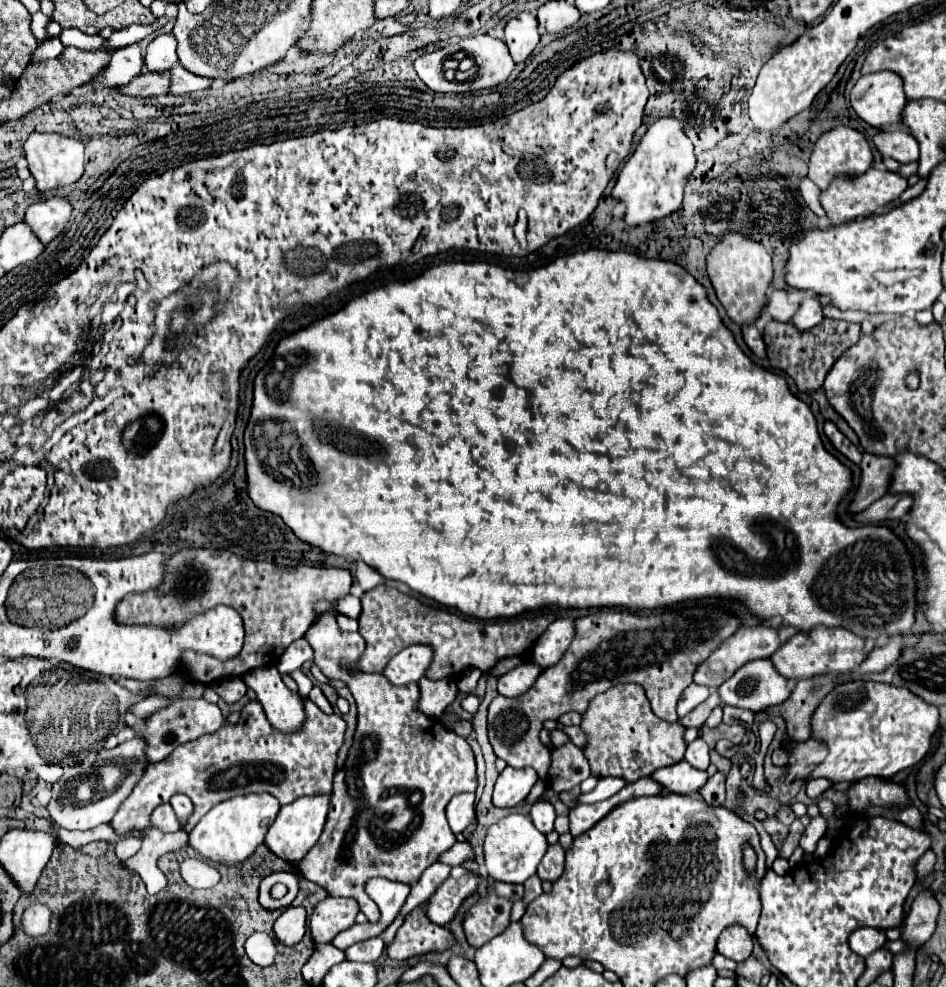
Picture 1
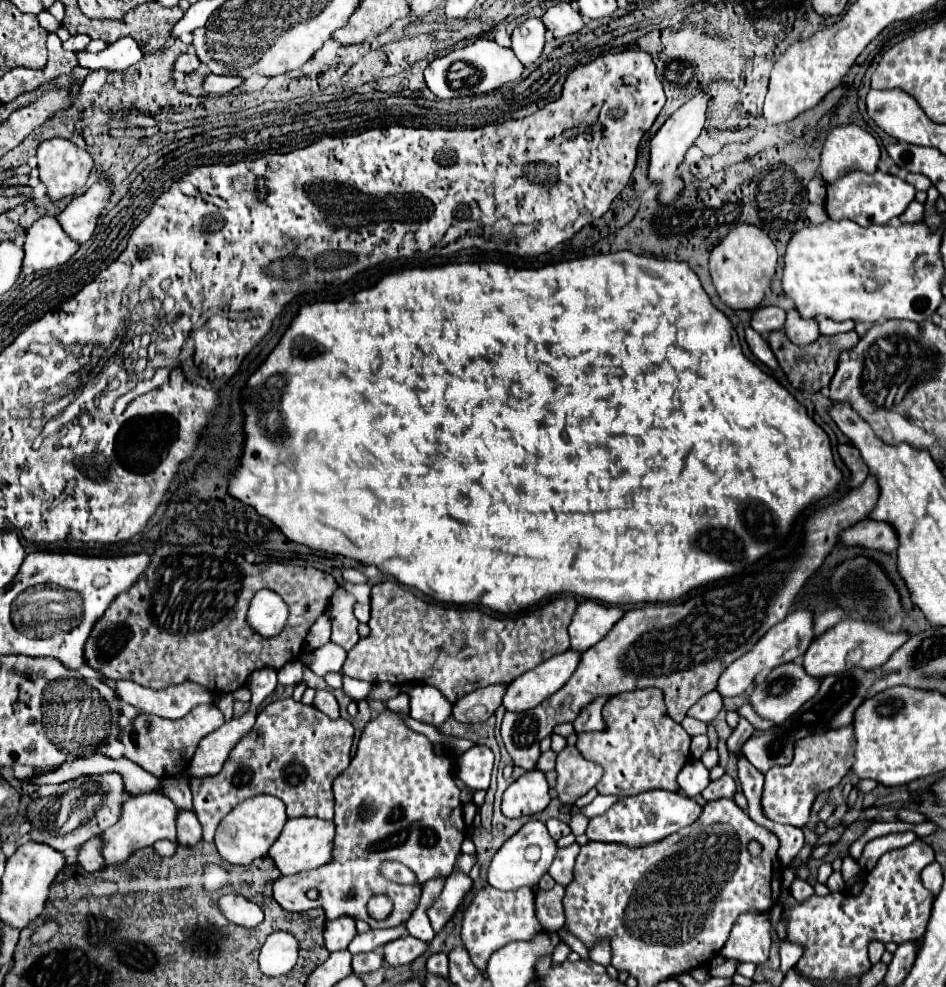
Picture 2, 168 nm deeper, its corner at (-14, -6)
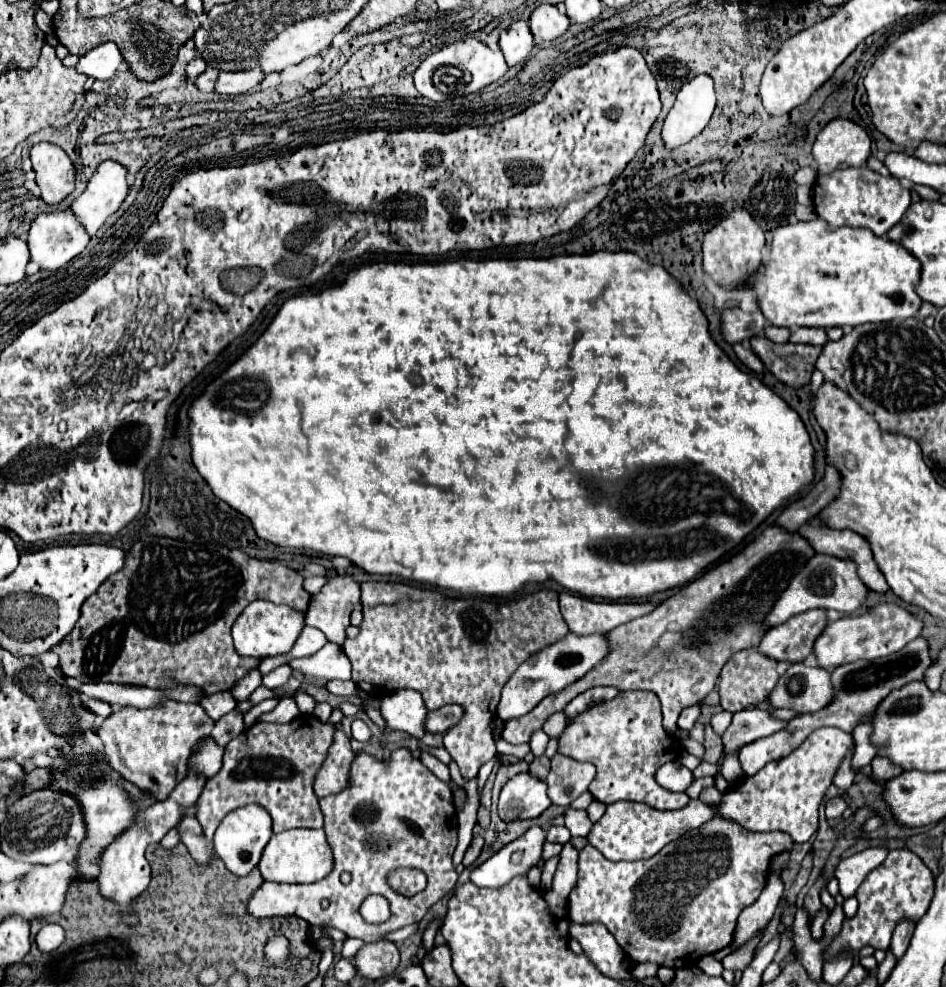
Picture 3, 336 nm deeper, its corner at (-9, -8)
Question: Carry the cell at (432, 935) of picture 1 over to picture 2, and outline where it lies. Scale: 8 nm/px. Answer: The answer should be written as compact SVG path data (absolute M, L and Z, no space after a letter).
M404 935L396 941L390 941L384 945L384 961L390 967L398 967L398 965L408 965L414 959L418 959L424 951L428 949L428 943L422 939L416 939L412 935Z

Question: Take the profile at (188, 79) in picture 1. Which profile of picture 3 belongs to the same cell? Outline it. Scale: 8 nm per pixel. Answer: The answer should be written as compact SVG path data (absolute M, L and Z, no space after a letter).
M259 67L255 69L247 69L247 71L221 71L217 85L215 85L215 93L219 95L241 95L241 93L249 93L253 91L261 81L263 81L263 73Z

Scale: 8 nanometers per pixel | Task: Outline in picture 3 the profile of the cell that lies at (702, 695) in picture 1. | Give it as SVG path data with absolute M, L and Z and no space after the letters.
M693 705L693 707L683 709L683 713L679 715L679 729L689 731L689 729L695 725L695 721L697 721L699 713L701 713L701 711L699 711L699 705Z

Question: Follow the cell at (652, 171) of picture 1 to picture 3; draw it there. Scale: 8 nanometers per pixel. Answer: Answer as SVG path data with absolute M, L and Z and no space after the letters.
M697 75L685 83L675 99L675 105L665 117L661 137L669 149L675 149L697 137L709 123L715 111L715 87L711 75Z

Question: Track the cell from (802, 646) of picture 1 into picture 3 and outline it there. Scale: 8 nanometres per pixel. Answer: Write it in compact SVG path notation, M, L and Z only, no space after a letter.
M879 603L863 615L843 617L839 621L829 623L825 631L819 635L819 639L815 641L815 655L819 659L819 667L831 671L839 665L853 663L859 659L877 659L883 655L891 655L903 649L909 641L917 639L921 635L921 629L923 629L923 621L911 615L907 609L895 603Z

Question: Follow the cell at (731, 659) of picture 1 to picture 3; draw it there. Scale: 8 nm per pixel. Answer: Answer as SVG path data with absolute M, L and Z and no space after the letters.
M811 609L809 613L795 615L785 625L773 627L771 633L761 639L759 651L777 661L799 663L813 653L813 643L823 633L825 625L827 615L823 609Z

